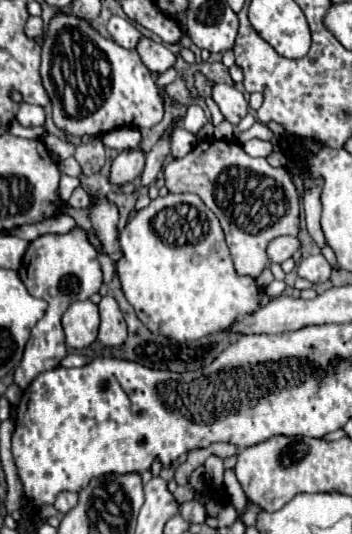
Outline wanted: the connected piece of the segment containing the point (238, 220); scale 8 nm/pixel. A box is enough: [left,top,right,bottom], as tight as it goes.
[164,138,300,278]

